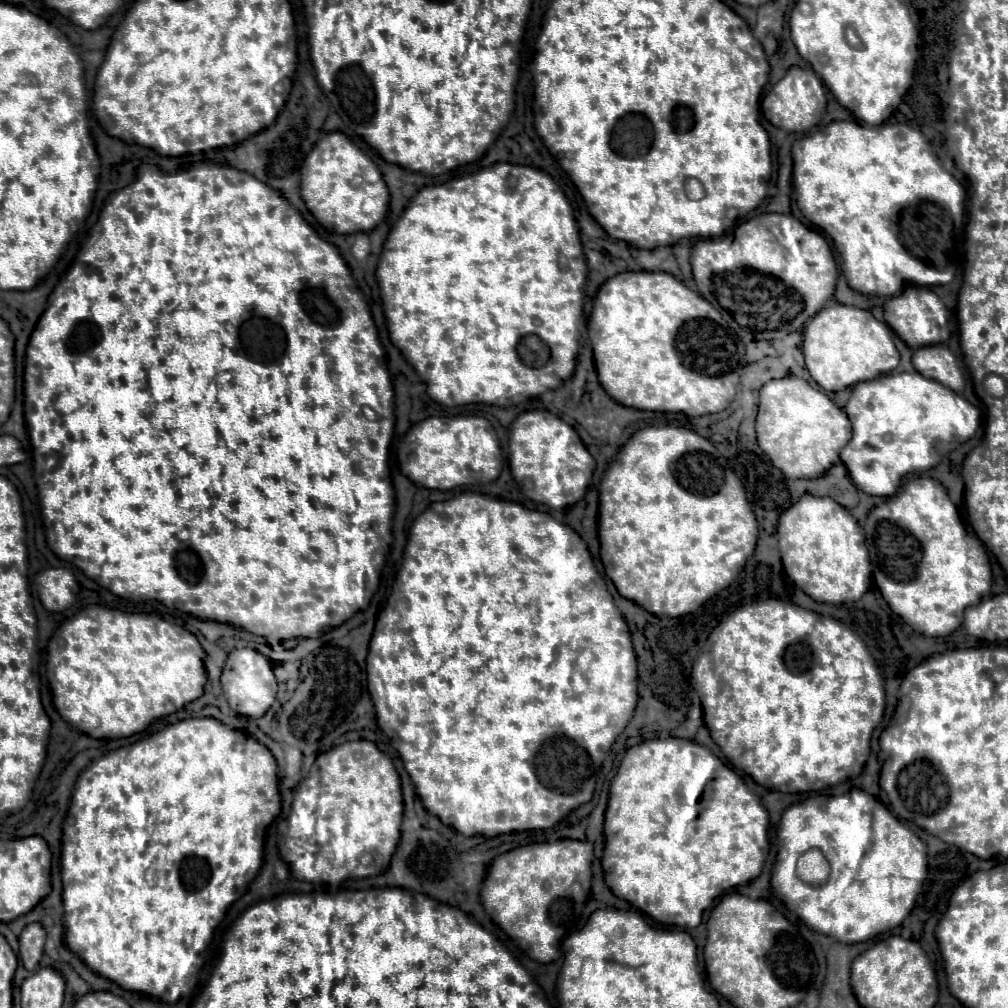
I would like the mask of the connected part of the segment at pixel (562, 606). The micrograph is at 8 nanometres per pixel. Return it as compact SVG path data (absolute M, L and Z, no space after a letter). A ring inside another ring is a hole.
M474 492L436 502L414 520L404 552L404 564L385 607L377 617L366 658L366 672L378 726L402 756L406 764L404 768L410 774L424 808L464 836L498 836L552 828L574 808L586 804L592 798L594 776L600 770L606 752L630 722L638 700L636 656L628 626L620 610L614 606L602 576L596 572L584 540L570 526L556 522L550 514L526 510L520 504Z

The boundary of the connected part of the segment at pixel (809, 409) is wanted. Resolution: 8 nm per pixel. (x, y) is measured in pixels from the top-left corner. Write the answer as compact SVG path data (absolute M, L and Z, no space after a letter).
M786 376L760 388L756 434L762 452L786 478L820 478L840 462L840 450L852 438L852 424L846 412L822 390L812 388L802 378Z

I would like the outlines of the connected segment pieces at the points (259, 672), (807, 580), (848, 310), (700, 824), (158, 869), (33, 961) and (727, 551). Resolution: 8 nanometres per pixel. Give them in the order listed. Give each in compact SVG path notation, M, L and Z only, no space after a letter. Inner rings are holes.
M252 648L234 650L228 656L228 662L224 666L224 672L222 672L220 680L222 680L222 688L224 688L224 694L226 694L226 700L228 700L230 708L236 710L238 714L260 718L260 716L266 714L266 710L276 700L278 684L276 684L274 672L272 672L272 664L266 656L262 656L260 652L256 652Z
M804 494L778 520L778 548L788 578L810 598L826 604L856 602L870 586L870 560L858 522L832 498Z
M838 302L822 308L814 318L810 318L802 338L806 368L816 384L826 392L838 392L856 382L874 380L876 376L892 372L900 362L900 354L892 342L892 330L884 322L878 322L868 310Z
M682 738L642 742L626 750L610 784L604 822L606 848L602 856L606 884L618 898L630 902L656 922L694 928L702 922L704 910L712 908L723 893L748 884L762 872L770 850L768 825L768 812L759 797L706 746Z
M188 718L188 720L180 720L174 724L167 725L164 729L152 733L149 736L134 742L126 746L126 748L120 748L120 750L114 750L112 754L106 754L98 760L94 760L80 776L80 788L78 788L78 782L76 782L76 790L74 790L74 796L72 796L72 802L70 802L70 810L68 810L68 816L64 818L62 824L62 852L61 852L61 880L62 886L64 886L64 896L62 896L62 902L64 902L64 926L66 926L66 932L64 932L64 942L66 942L66 948L76 954L88 968L92 968L96 974L116 982L118 986L122 986L124 990L132 990L132 992L144 992L144 995L159 999L164 1003L174 1003L182 996L193 993L197 986L197 973L203 967L203 959L201 953L208 946L208 942L211 941L214 928L218 926L220 920L224 918L228 906L238 900L248 884L254 880L254 876L258 874L260 866L262 866L262 846L264 846L264 839L267 833L268 827L273 823L275 818L281 812L281 798L278 790L278 778L276 778L276 760L274 756L270 754L270 750L266 746L262 746L260 742L256 742L252 736L244 734L244 732L238 732L238 730L232 730L228 726L224 726L222 722L214 720L214 718Z
M28 924L20 934L20 960L26 970L36 970L44 954L46 932L42 924Z
M648 426L648 428L642 428L622 446L622 450L618 452L612 466L608 466L608 470L602 478L602 484L599 486L598 525L600 556L602 556L606 576L614 582L614 586L618 588L618 592L624 598L640 604L644 610L656 614L658 618L678 618L678 616L696 612L706 600L710 600L720 590L730 586L732 580L738 576L738 572L744 568L746 560L754 554L756 538L758 538L758 522L756 522L754 512L750 510L750 504L746 500L746 492L744 492L738 476L730 468L718 466L718 450L706 438L702 438L694 430L680 428L680 426Z

